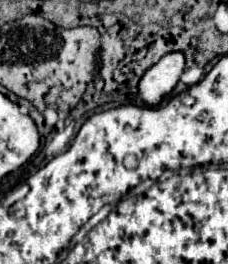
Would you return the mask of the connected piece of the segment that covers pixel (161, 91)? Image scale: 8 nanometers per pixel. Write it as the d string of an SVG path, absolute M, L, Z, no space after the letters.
M182 53L164 55L156 65L152 65L152 69L148 69L142 75L138 83L138 95L146 105L156 107L176 87L182 71L184 71Z

